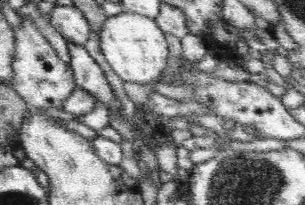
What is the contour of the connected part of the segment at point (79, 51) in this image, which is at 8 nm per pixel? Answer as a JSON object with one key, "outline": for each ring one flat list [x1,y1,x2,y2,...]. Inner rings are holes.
{"outline":[[68,39,65,40,71,56,69,64,72,66,77,86,99,96,100,101,113,112,113,102,111,101,113,101,114,94,103,69,89,55,85,46,73,43]]}

